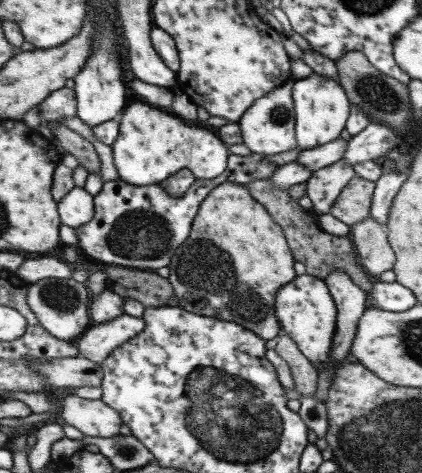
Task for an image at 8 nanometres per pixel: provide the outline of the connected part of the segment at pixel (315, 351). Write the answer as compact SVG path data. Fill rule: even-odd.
M306 273L296 275L275 292L275 312L280 329L288 334L298 351L317 371L321 370L322 363L331 363L330 348L336 331L336 308L323 280Z

